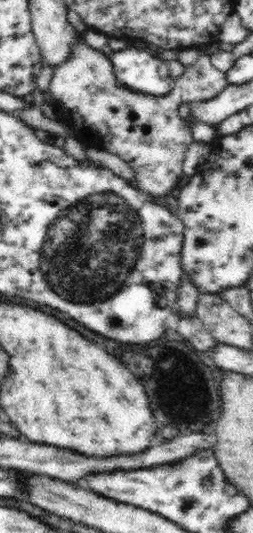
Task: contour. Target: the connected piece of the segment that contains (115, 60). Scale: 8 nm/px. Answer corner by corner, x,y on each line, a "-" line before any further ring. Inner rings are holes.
136,46
115,51
110,58
114,77
123,87
155,98
172,90
174,78
170,75
167,61

